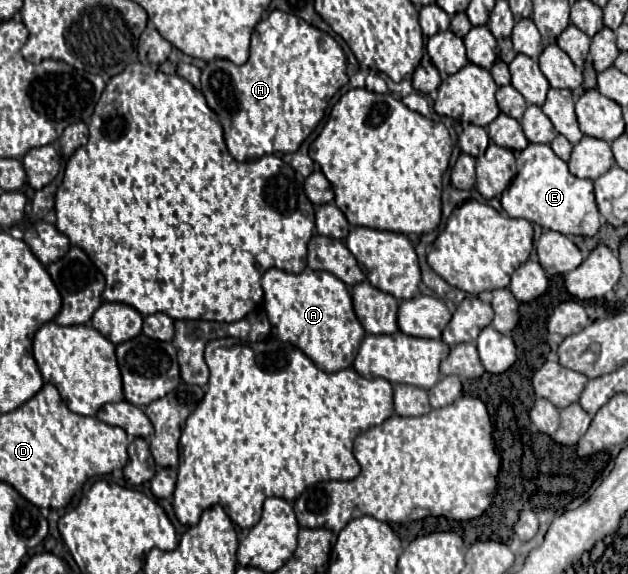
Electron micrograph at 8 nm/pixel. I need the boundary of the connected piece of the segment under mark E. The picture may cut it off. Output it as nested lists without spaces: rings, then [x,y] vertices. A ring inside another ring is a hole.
[[[529,144],[517,154],[517,176],[503,192],[501,206],[511,218],[525,218],[565,236],[595,236],[601,226],[593,182],[575,178],[547,144]]]

